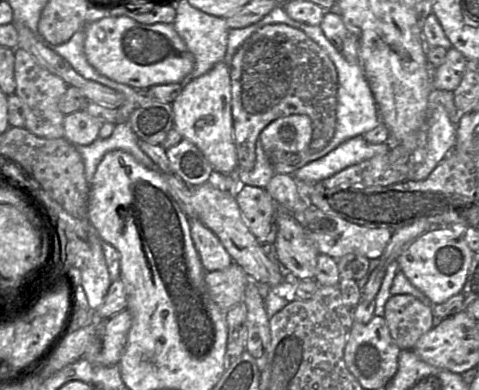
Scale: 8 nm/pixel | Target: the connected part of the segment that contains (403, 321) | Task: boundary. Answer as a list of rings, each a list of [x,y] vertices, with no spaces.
[[[409,294],[391,295],[385,304],[383,317],[387,322],[392,339],[402,350],[413,349],[418,339],[433,327],[432,308]]]

